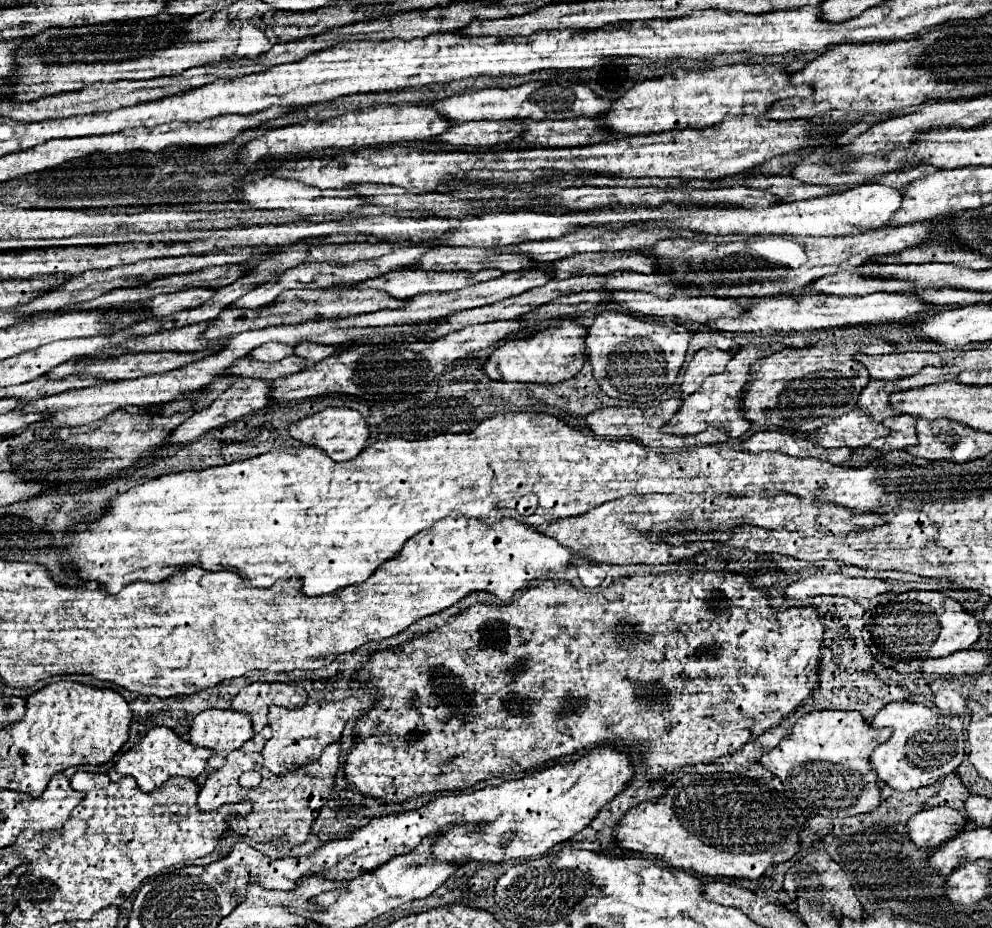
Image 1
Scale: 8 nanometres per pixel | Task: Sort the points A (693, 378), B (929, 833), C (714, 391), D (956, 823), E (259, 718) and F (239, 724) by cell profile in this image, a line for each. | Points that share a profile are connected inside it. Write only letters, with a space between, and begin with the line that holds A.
A
B D
C
E
F

